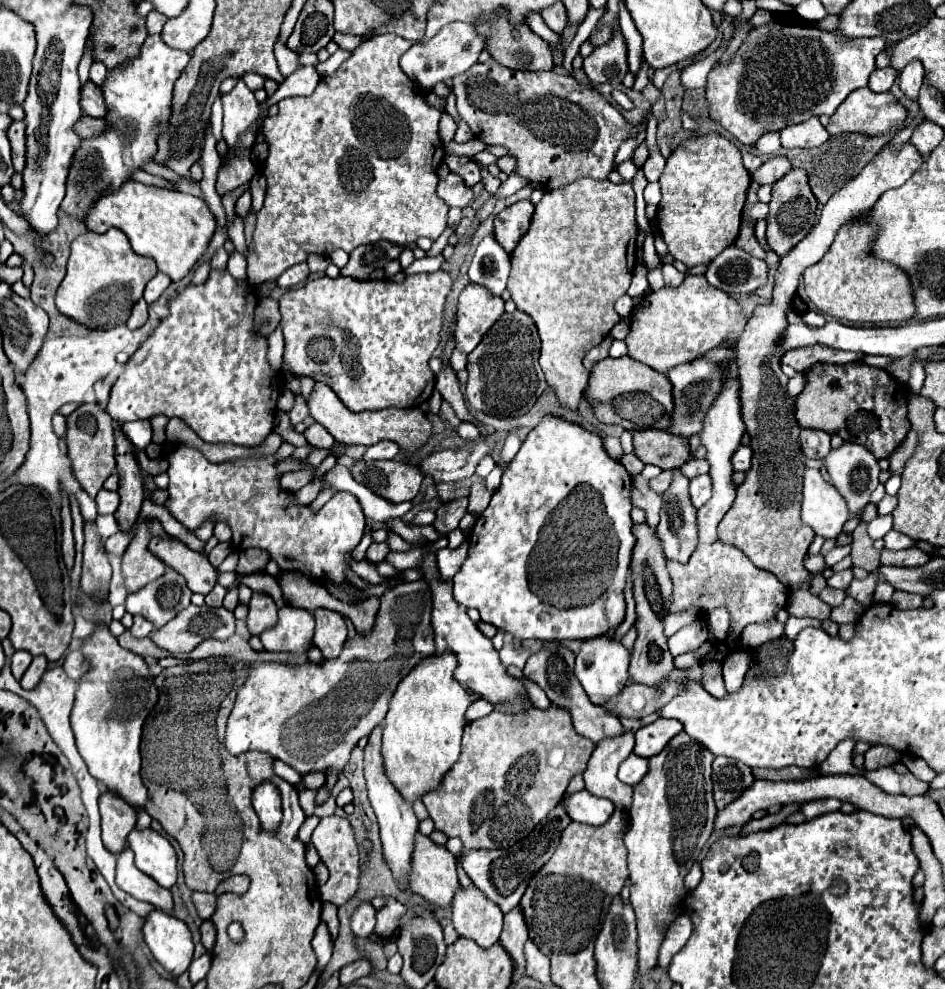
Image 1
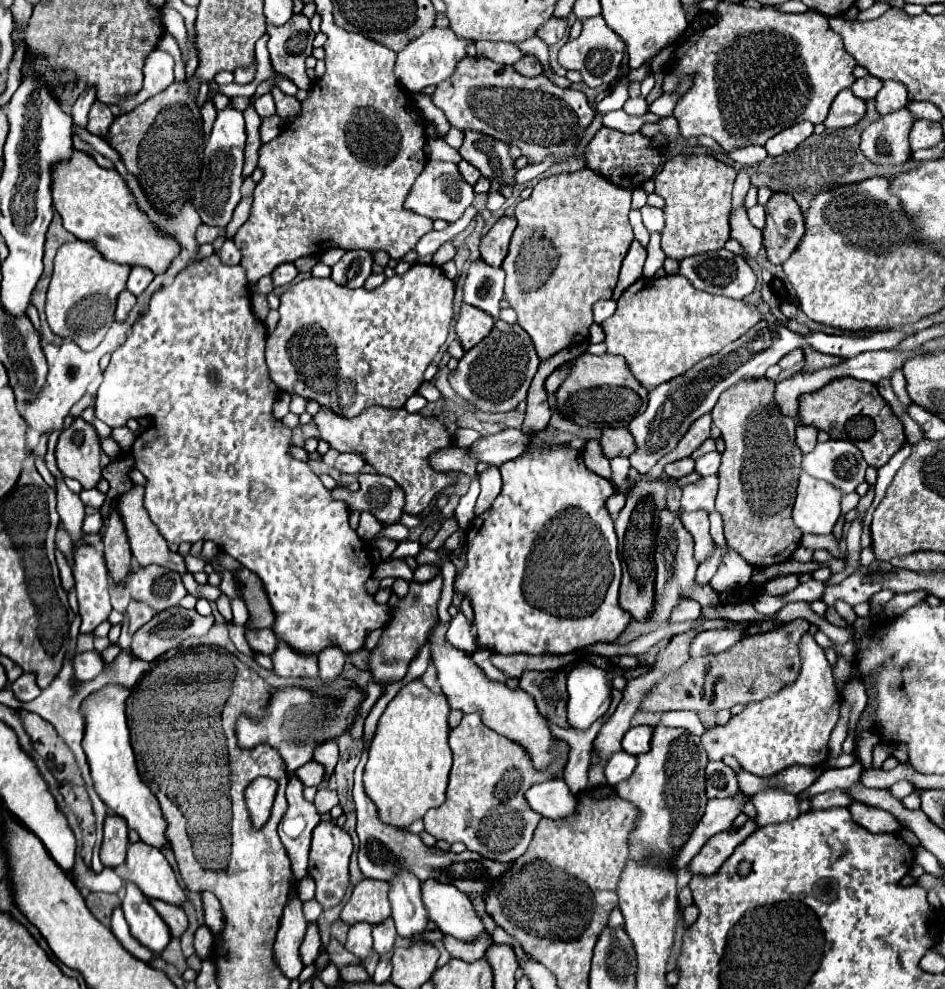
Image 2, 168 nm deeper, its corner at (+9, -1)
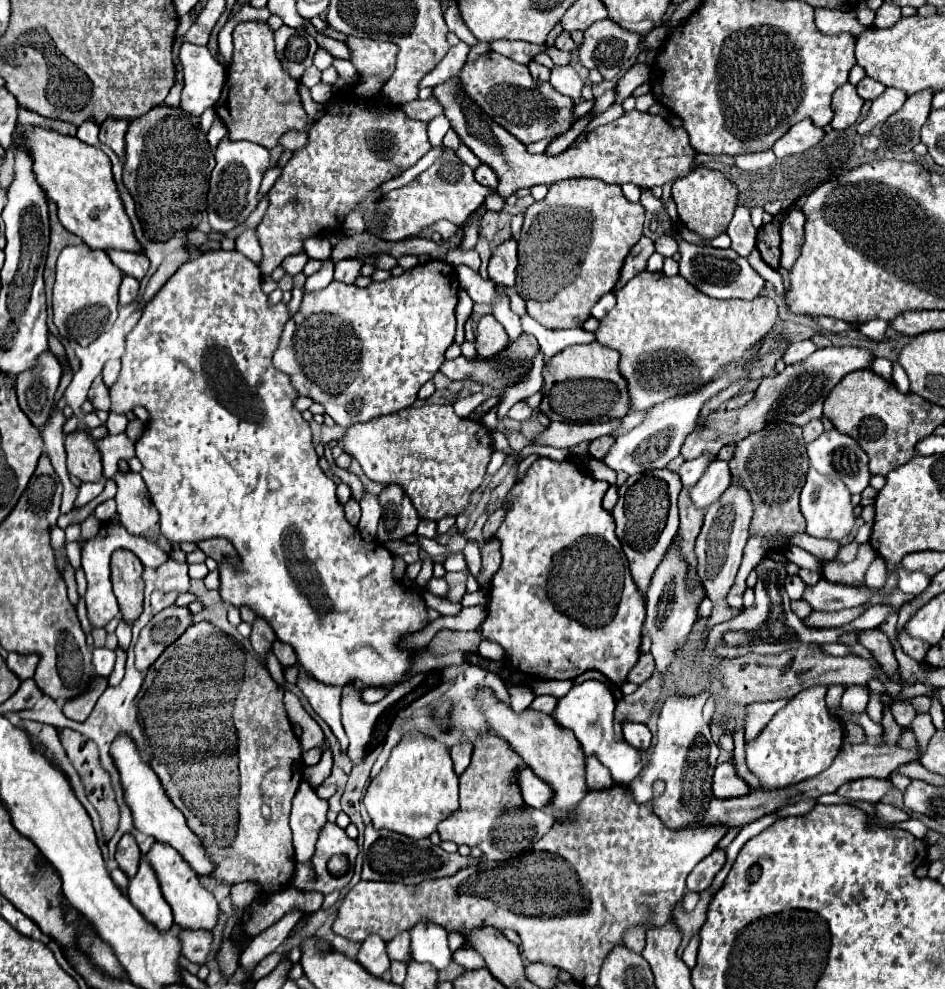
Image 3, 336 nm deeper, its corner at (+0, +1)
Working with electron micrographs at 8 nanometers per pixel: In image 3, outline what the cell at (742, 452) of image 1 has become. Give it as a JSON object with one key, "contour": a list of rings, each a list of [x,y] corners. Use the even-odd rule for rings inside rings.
{"contour":[[[708,455],[698,457],[698,459],[692,459],[692,461],[684,461],[684,465],[682,465],[680,471],[678,471],[682,485],[684,485],[684,487],[692,487],[692,485],[702,477],[702,473],[704,473],[704,469],[708,467],[710,461],[712,461],[712,459],[710,459]]]}

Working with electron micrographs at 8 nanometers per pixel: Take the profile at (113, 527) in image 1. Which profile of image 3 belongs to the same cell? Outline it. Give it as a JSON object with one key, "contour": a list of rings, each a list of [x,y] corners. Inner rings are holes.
{"contour":[[[68,543],[66,553],[68,553],[68,559],[70,559],[70,565],[74,567],[74,571],[78,571],[81,567],[81,548],[79,543]]]}

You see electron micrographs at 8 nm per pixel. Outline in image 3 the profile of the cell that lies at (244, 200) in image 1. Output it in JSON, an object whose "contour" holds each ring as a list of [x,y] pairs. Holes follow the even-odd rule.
{"contour":[[[284,25],[274,33],[274,41],[276,41],[276,55],[280,55],[282,67],[286,71],[292,71],[294,79],[300,79],[304,69],[312,65],[314,51],[318,47],[314,37],[310,37],[304,29],[290,29]]]}

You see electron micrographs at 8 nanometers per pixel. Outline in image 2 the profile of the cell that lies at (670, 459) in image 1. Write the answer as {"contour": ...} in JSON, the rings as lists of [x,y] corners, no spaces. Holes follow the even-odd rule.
{"contour":[[[605,427],[603,429],[603,437],[601,437],[601,445],[603,445],[603,453],[613,459],[613,457],[631,457],[631,451],[635,451],[635,441],[631,439],[631,433],[627,431],[627,427]]]}

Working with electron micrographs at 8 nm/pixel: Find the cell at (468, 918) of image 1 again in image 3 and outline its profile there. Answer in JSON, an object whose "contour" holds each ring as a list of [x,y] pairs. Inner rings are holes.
{"contour":[[[462,947],[462,949],[458,949],[458,951],[454,951],[454,955],[452,955],[452,959],[458,963],[458,965],[462,965],[466,971],[474,971],[474,969],[482,969],[486,963],[484,963],[484,959],[480,957],[480,953],[476,953],[476,951],[472,951],[472,947]]]}

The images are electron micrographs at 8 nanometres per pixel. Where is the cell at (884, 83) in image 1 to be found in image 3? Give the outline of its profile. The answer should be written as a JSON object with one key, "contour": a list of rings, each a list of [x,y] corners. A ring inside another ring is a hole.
{"contour":[[[864,77],[864,79],[856,85],[856,89],[858,89],[858,95],[860,95],[862,99],[876,99],[876,97],[880,97],[880,95],[884,93],[886,87],[884,87],[882,83],[870,79],[870,77]]]}

